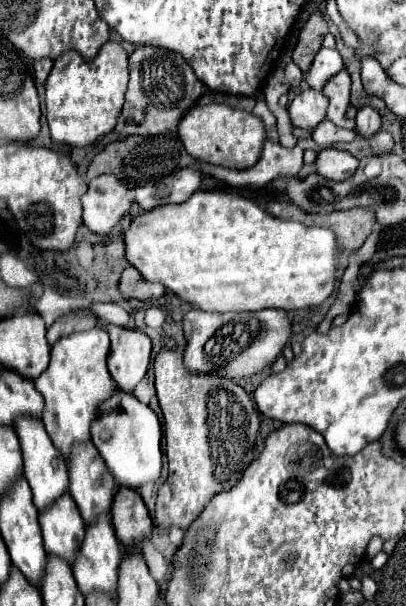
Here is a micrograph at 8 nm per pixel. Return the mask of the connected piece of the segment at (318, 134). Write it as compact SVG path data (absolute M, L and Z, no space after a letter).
M323 119L315 129L313 129L313 141L319 147L331 147L337 141L353 141L357 135L349 129L341 129L329 119Z

